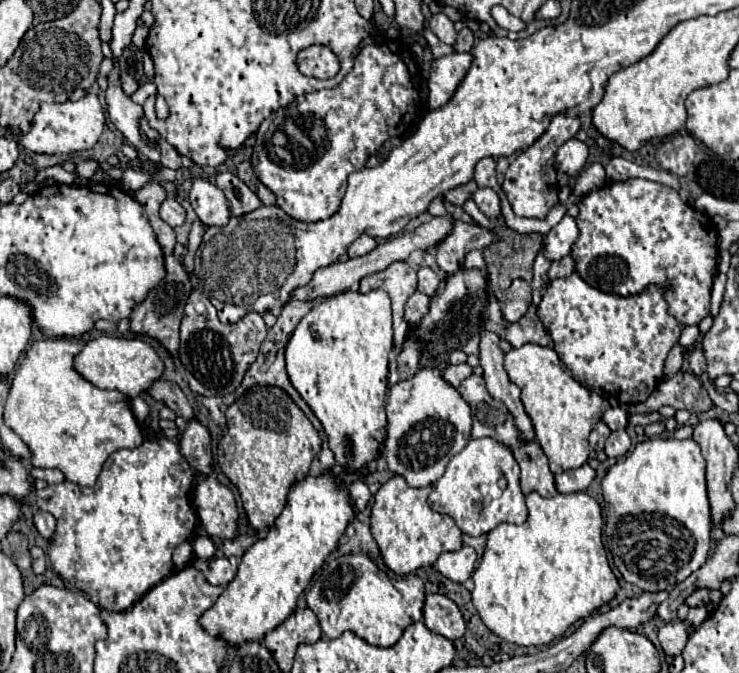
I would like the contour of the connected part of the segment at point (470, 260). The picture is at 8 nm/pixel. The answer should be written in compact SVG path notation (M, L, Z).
M472 250L470 254L466 254L466 262L464 262L466 268L480 268L480 270L486 270L486 264L484 264L484 256L480 250Z

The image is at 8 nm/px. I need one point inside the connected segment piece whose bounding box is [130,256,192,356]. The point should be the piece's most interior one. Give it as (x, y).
(159, 316)

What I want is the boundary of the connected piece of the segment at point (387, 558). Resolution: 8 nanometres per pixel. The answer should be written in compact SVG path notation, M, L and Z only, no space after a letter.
M394 476L390 478L386 484L380 486L380 490L374 496L374 506L372 506L372 516L370 516L370 530L372 536L380 548L382 560L384 564L394 572L394 574L410 574L422 566L432 566L436 562L436 558L446 552L446 550L458 550L462 546L462 532L456 526L456 522L450 516L438 514L434 510L430 510L428 506L428 494L430 494L432 486L428 488L412 488L406 484L406 480L402 476Z

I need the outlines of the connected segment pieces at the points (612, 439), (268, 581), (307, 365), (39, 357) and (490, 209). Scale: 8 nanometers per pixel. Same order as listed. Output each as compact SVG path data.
M616 430L608 436L604 452L608 457L620 458L630 450L630 446L632 446L632 442L630 442L630 436L626 434L626 430Z
M332 472L306 476L292 484L288 502L264 540L252 544L242 556L236 578L224 588L216 604L200 618L206 632L222 636L228 644L260 640L282 624L294 610L298 596L310 584L314 572L336 550L356 510L348 490L334 484Z
M372 290L368 294L360 294L360 292L340 292L334 294L330 298L320 300L304 318L302 322L298 322L294 334L288 340L286 346L286 372L288 378L292 382L292 386L298 390L298 394L304 398L304 402L312 408L312 412L316 414L316 418L320 420L320 424L324 426L324 432L328 436L328 446L336 456L336 464L340 464L346 470L356 470L356 468L364 468L372 458L378 456L378 444L384 440L386 436L386 390L388 390L388 356L392 352L392 310L390 310L390 296L384 290Z
M76 338L34 342L12 378L4 422L28 444L34 466L56 468L74 484L94 486L106 458L120 448L138 448L142 434L126 394L100 390L76 372L74 358L82 346L86 342Z
M480 188L474 198L476 206L490 218L496 218L500 216L500 200L498 200L498 194L492 190L492 188Z

